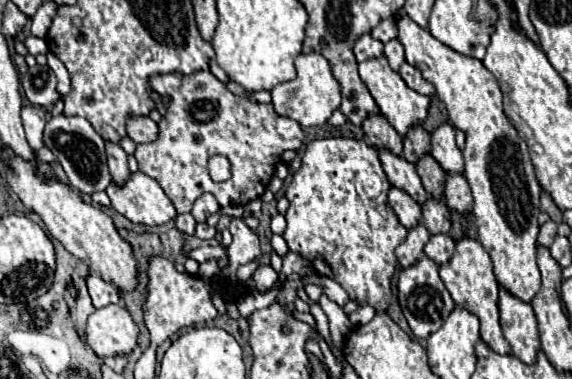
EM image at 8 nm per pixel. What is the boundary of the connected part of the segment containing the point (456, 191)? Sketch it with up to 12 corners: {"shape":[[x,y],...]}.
{"shape":[[449,174],[445,202],[449,210],[469,214],[473,196],[461,174]]}

